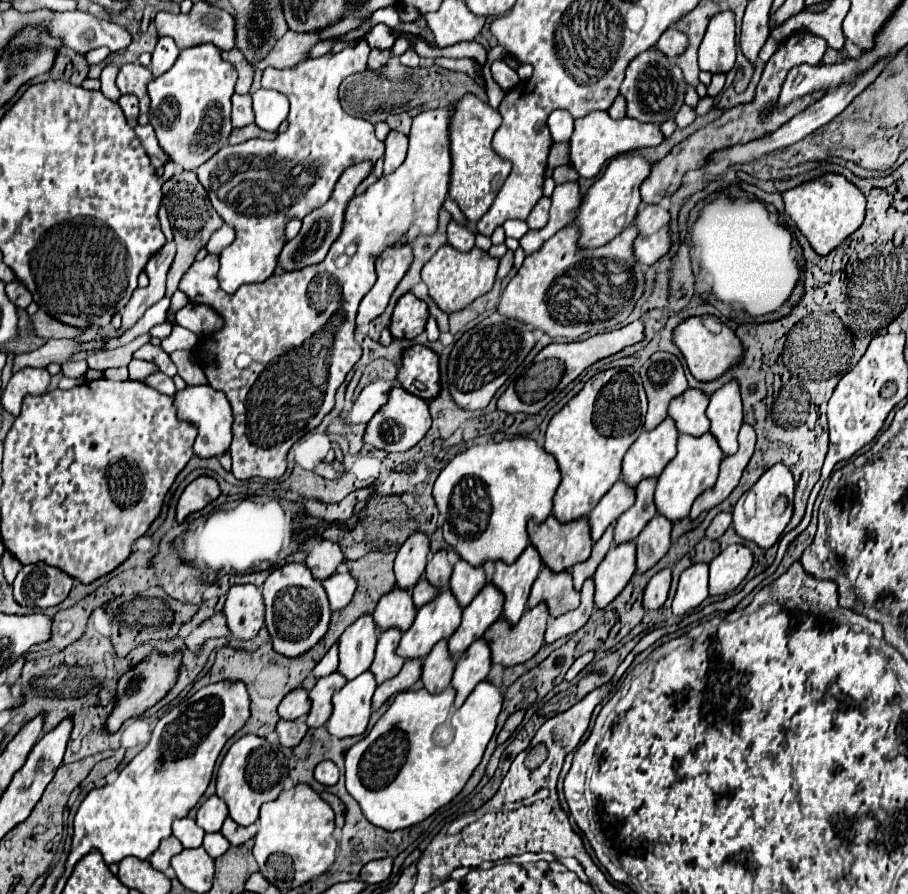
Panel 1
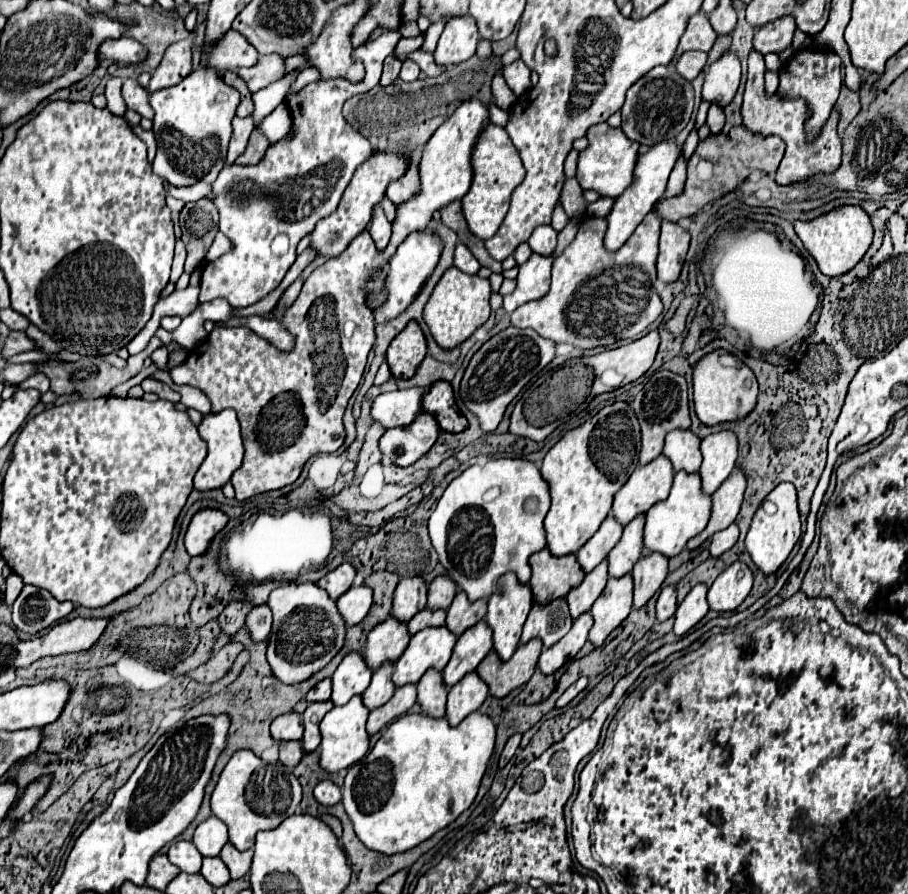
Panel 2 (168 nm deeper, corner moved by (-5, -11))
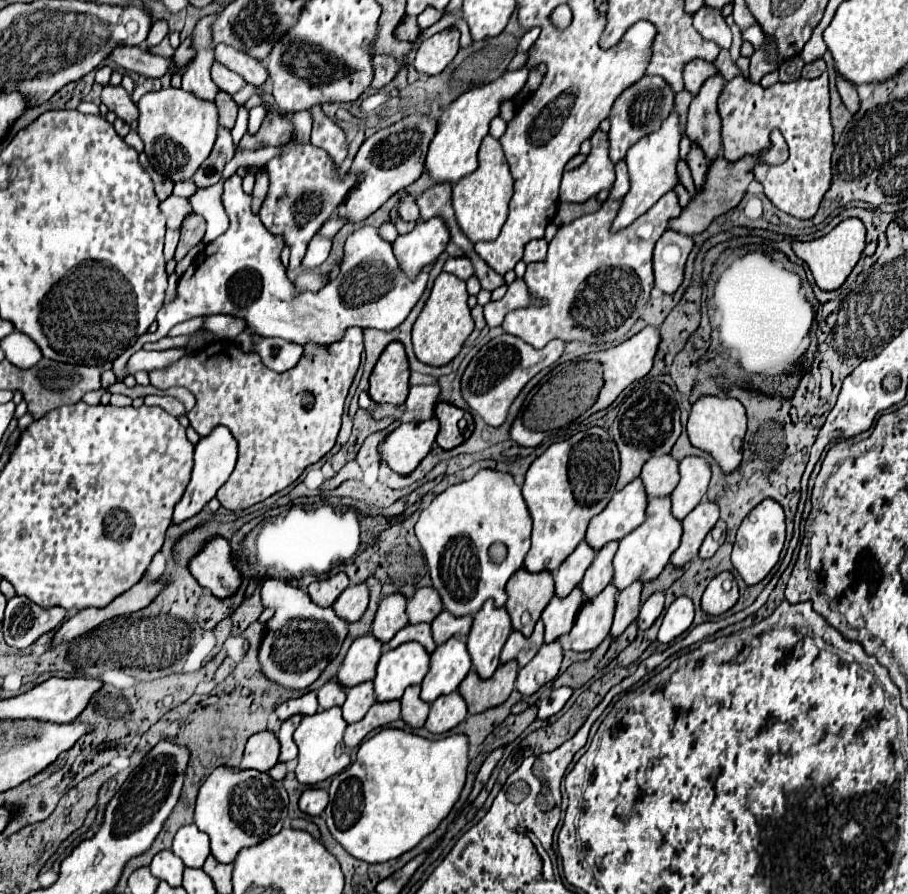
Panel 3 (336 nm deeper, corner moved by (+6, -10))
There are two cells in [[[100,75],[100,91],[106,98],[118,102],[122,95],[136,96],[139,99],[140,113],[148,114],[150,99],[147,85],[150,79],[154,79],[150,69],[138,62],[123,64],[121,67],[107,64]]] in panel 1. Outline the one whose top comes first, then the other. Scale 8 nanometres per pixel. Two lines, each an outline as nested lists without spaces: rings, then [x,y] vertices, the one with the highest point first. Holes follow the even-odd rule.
[[[138,62],[123,64],[116,76],[116,86],[121,95],[136,96],[139,99],[139,111],[144,114],[148,114],[150,110],[150,99],[147,94],[150,79],[154,79],[150,69]]]
[[[107,64],[100,73],[100,91],[106,98],[112,102],[118,102],[121,95],[120,90],[116,86],[116,76],[119,73],[120,67],[114,64]]]

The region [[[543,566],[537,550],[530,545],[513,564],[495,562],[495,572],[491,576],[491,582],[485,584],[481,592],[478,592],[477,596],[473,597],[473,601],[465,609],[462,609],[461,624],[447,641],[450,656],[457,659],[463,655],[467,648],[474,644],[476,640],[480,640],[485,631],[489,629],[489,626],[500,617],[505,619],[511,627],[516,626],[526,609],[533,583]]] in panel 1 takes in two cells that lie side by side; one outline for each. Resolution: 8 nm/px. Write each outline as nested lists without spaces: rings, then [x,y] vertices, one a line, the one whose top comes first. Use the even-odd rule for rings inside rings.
[[[530,545],[513,564],[495,562],[495,572],[490,583],[503,594],[502,618],[511,627],[516,626],[521,619],[533,583],[543,566],[537,550]]]
[[[487,583],[473,597],[465,609],[462,609],[462,619],[459,628],[448,639],[448,649],[452,658],[459,658],[467,648],[480,640],[489,626],[502,617],[504,597],[498,588]]]

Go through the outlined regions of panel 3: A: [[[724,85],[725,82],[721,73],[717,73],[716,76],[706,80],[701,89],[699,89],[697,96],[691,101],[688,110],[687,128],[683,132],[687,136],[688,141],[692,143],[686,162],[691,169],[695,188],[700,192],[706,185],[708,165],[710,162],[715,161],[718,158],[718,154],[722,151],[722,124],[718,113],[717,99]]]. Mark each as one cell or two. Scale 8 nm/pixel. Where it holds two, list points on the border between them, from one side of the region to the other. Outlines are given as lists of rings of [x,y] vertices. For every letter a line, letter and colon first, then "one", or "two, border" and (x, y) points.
A: two, border (692, 145), (703, 154), (703, 157), (709, 163)

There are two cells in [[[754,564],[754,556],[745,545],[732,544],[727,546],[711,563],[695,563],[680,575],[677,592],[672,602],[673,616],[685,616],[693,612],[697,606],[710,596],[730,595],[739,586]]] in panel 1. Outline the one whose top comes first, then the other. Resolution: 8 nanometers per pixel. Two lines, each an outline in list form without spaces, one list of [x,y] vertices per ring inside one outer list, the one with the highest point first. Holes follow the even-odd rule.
[[[745,545],[727,546],[709,563],[710,596],[730,595],[739,586],[754,564],[754,556]]]
[[[691,564],[680,575],[677,592],[672,602],[673,616],[685,616],[693,612],[710,594],[708,592],[709,566]]]

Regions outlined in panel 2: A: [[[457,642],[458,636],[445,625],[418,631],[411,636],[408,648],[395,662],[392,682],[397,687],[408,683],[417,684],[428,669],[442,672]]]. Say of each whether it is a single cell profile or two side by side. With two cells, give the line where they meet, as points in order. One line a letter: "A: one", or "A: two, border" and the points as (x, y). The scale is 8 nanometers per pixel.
A: one

